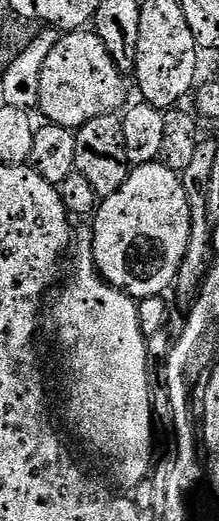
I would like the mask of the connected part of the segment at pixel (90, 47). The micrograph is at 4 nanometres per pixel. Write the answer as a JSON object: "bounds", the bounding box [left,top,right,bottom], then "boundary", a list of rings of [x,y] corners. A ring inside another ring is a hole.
{"bounds":[39,27,127,130],"boundary":[[[79,27],[63,32],[51,49],[40,75],[39,106],[46,112],[47,122],[77,130],[79,125],[96,119],[101,113],[114,113],[127,104],[126,85],[122,82],[122,73],[114,62],[115,54],[98,37],[97,32]]]}

